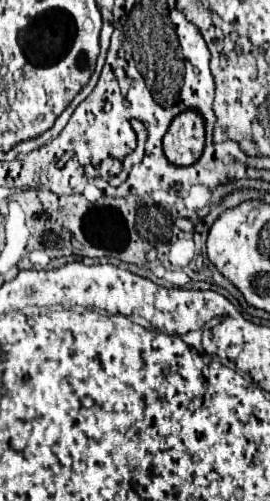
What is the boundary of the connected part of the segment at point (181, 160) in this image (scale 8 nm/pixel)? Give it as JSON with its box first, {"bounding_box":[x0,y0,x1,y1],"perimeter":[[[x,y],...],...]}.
{"bounding_box":[163,110,205,164],"perimeter":[[[195,110],[181,112],[163,136],[163,152],[171,164],[195,164],[205,148],[203,118]]]}

